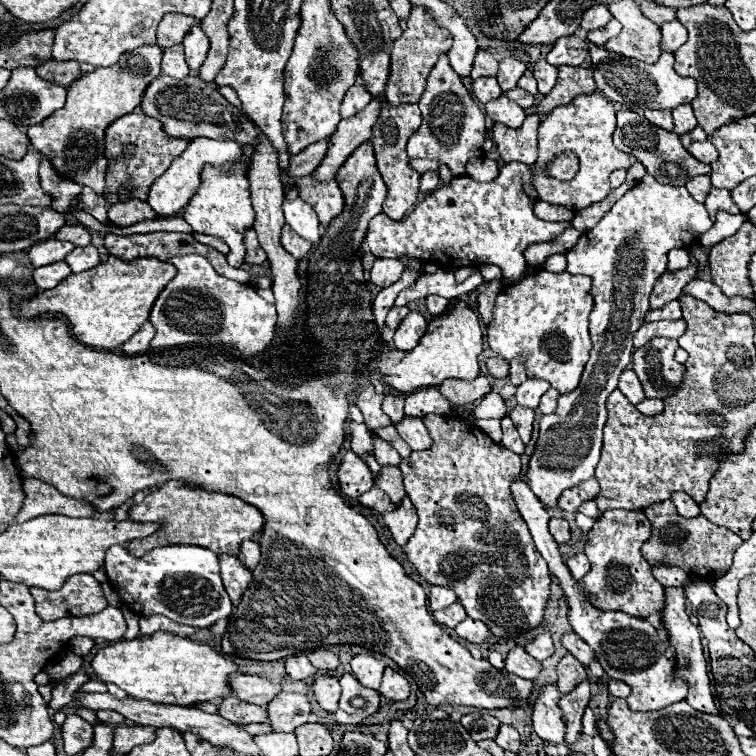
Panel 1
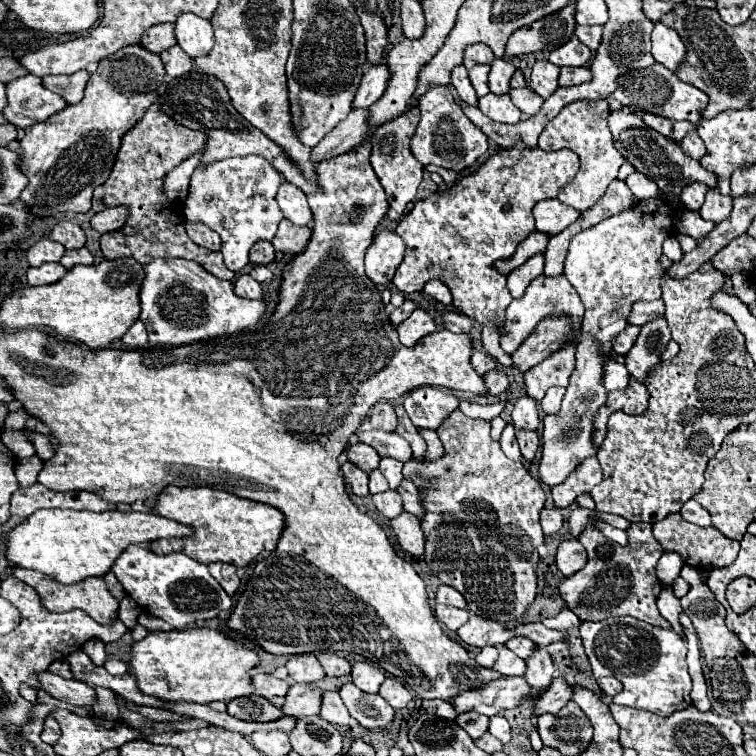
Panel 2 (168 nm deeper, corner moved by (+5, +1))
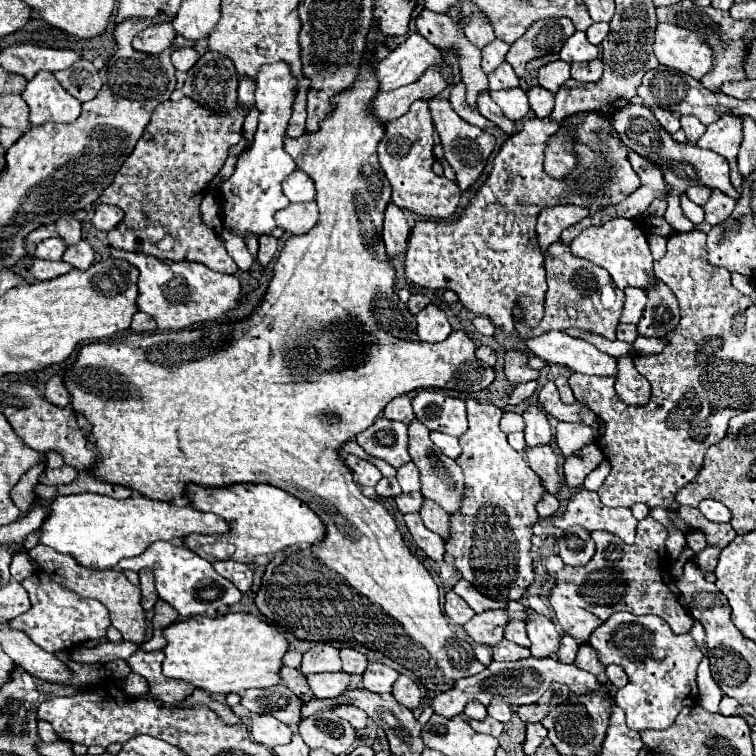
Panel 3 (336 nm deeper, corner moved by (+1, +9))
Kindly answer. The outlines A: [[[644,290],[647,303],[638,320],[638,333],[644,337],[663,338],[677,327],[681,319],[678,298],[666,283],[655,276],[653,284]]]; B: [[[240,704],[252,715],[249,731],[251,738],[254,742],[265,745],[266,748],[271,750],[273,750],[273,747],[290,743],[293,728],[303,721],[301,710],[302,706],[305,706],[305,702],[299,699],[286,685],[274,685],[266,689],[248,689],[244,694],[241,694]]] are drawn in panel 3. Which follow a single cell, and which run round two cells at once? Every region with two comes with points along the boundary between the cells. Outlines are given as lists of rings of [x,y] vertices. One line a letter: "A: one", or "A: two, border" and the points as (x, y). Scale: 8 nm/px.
A: one
B: two, border (252, 715), (255, 713), (268, 713), (292, 728)

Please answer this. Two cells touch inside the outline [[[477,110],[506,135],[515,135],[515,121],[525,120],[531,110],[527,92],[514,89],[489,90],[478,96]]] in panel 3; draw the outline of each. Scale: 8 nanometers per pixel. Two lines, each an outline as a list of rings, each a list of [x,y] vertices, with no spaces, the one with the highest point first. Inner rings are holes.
[[[519,87],[514,89],[489,90],[490,98],[496,102],[499,110],[511,121],[522,121],[531,110],[527,92]]]
[[[489,92],[480,93],[480,96],[478,96],[477,100],[477,110],[484,118],[488,119],[488,121],[491,121],[495,127],[498,127],[504,133],[506,133],[506,135],[515,135],[517,132],[516,125],[514,124],[515,121],[508,119],[502,113],[502,110],[499,110],[496,102],[490,98]]]

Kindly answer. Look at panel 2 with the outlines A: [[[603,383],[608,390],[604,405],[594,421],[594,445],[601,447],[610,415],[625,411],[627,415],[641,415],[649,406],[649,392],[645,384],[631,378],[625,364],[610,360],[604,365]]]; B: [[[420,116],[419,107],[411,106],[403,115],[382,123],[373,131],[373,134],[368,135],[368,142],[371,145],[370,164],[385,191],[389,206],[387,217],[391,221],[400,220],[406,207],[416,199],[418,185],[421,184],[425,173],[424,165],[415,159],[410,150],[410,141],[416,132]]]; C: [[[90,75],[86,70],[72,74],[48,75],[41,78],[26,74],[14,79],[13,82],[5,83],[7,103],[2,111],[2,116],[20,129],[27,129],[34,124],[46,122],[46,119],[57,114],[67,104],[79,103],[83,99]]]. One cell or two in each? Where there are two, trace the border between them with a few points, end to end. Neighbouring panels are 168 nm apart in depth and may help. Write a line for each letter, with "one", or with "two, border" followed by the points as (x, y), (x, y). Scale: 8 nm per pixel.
A: two, border (631, 378), (625, 389), (608, 392)
B: one
C: two, border (41, 77), (41, 82), (50, 90), (59, 94), (67, 103)

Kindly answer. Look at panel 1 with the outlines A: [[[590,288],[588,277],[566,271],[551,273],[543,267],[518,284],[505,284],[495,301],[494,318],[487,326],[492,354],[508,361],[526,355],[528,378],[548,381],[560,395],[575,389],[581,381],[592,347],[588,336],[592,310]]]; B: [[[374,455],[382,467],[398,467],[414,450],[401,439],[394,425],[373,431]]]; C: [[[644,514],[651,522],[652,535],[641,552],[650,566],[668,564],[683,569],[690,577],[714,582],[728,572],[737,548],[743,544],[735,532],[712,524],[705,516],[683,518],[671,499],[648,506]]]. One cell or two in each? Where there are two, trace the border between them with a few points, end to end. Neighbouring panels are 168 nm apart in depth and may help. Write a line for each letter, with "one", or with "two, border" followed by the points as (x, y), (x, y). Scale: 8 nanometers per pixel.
A: one
B: two, border (373, 435), (388, 443), (403, 459)
C: one

